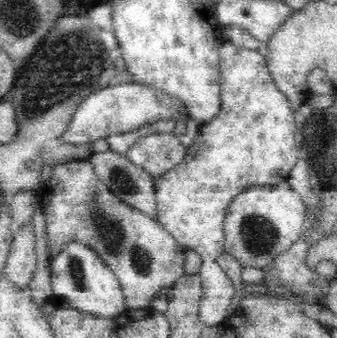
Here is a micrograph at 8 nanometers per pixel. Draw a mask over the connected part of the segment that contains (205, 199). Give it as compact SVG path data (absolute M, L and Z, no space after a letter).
M229 22L229 24L222 25L221 30L222 36L222 47L220 48L220 104L219 110L215 116L212 116L209 120L201 121L197 128L191 144L186 146L186 153L183 160L169 171L161 172L161 174L151 174L149 179L151 179L151 211L155 213L155 218L169 231L171 234L183 244L187 245L200 255L202 259L202 265L200 267L200 272L198 276L201 278L201 283L203 286L203 317L210 322L216 322L217 320L223 320L229 318L235 311L236 301L238 293L233 287L232 280L227 276L225 272L219 267L216 262L216 257L223 252L223 221L224 214L229 206L229 204L234 199L235 195L247 190L248 188L253 188L254 186L265 185L273 186L279 184L282 181L287 180L290 175L290 170L295 166L297 159L299 159L299 147L296 143L296 126L294 123L294 115L291 114L291 109L289 109L287 104L287 99L283 98L283 95L275 89L275 83L273 83L270 70L268 69L268 62L266 61L265 52L260 49L260 42L251 34L251 31L247 30L242 24L237 24L236 22Z

